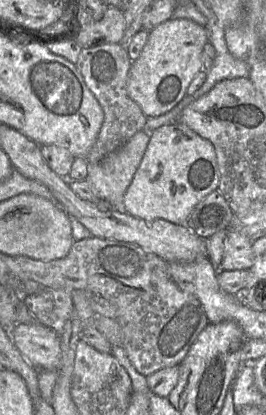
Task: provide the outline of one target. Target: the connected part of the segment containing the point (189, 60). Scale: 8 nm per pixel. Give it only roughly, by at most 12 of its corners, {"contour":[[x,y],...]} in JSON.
{"contour":[[170,18],[131,61],[144,115],[174,108],[202,70],[204,26]]}

